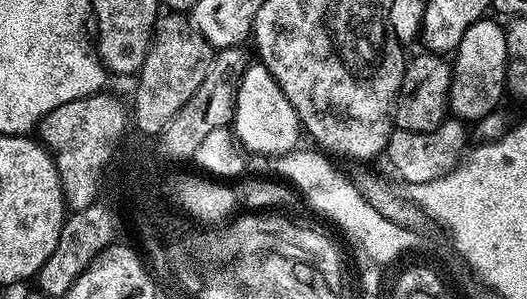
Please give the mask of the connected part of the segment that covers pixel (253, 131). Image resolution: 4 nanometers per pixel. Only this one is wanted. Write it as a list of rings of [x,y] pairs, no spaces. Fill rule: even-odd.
[[[250,63],[241,79],[237,81],[231,128],[244,149],[250,148],[251,151],[258,152],[259,155],[266,156],[266,158],[282,156],[284,152],[292,152],[298,147],[297,139],[303,136],[303,125],[297,117],[297,111],[291,106],[291,102],[287,102],[287,94],[283,94],[279,82],[270,74],[265,64]]]

